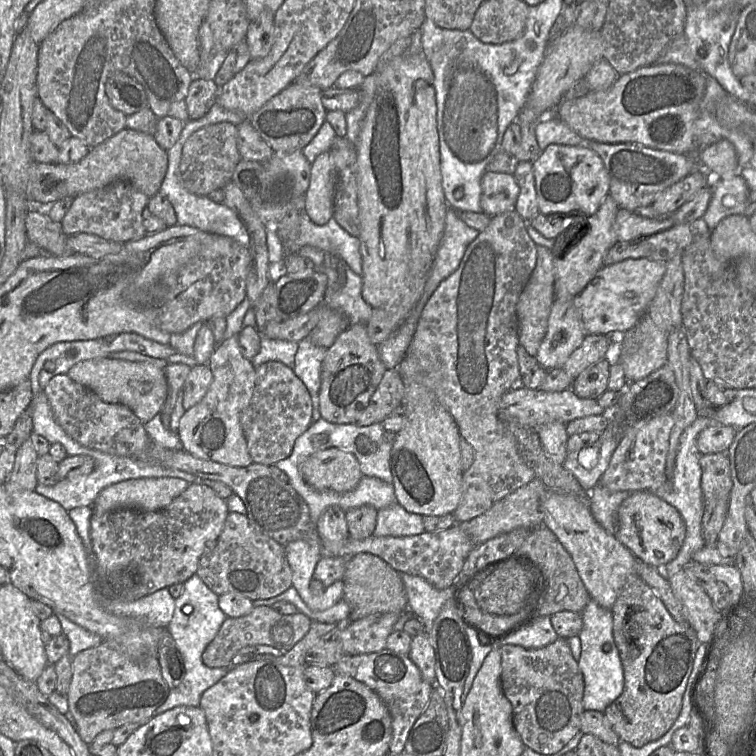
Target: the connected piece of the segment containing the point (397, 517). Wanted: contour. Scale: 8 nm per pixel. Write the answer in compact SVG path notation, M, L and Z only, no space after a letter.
M393 503L377 510L376 536L413 536L426 532L423 516L406 511L400 504Z

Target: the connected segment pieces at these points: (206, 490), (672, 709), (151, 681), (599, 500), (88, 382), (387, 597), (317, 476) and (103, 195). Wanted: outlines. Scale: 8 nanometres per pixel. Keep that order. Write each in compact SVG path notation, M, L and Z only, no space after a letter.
M195 483L158 511L94 510L90 519L90 538L96 591L108 600L134 601L162 588L184 583L196 574L200 559L215 546L229 513L225 499L220 498L210 487Z
M637 574L628 577L610 611L613 639L623 667L624 688L622 694L603 713L620 741L640 748L661 738L678 718L694 658L702 643L692 627L674 620L658 595Z
M102 640L98 646L84 650L73 657L72 679L67 701L69 711L78 725L79 736L85 743L90 744L103 731L114 731L129 723L145 725L155 716L156 709L164 703L169 692L170 688L161 675L157 652L154 657L134 662L116 643Z
M599 483L590 491L590 511L596 522L608 533L615 535L618 509L633 492L611 491Z
M103 357L76 363L67 373L75 382L93 391L107 403L128 407L142 423L160 413L168 396L168 383L164 370L148 362Z
M360 553L351 557L345 564L342 578L343 600L351 609L350 621L354 622L374 614L402 613L408 610L407 594L400 574L373 554Z
M330 447L307 457L300 464L304 480L316 490L344 493L353 490L363 477L357 458Z
M116 180L106 186L76 196L61 220L63 232L70 236L87 233L106 240L126 243L147 235L143 225L143 211L150 197L125 180Z

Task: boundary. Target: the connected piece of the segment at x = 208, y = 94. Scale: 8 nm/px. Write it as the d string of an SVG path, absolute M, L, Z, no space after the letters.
M194 77L185 98L190 119L202 118L216 102L220 87L214 80Z

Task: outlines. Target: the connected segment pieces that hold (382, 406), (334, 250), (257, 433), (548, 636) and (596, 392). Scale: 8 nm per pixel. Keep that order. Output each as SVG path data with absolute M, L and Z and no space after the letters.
M388 369L379 386L371 396L368 406L354 424L368 426L382 423L402 404L405 386L398 370Z
M333 217L324 225L317 225L311 220L304 227L305 233L292 242L292 253L310 245L341 259L353 272L363 275L359 237L350 235Z
M269 361L257 368L250 406L253 421L246 441L253 463L272 466L287 458L293 451L296 439L312 424L313 404L307 387L292 368L279 361Z
M538 615L532 624L502 639L494 647L500 649L503 645L511 644L525 649L539 649L555 642L558 638L559 636L552 627L550 617Z
M604 357L586 368L572 380L571 387L574 393L580 398L598 400L608 388L610 365L609 358Z

